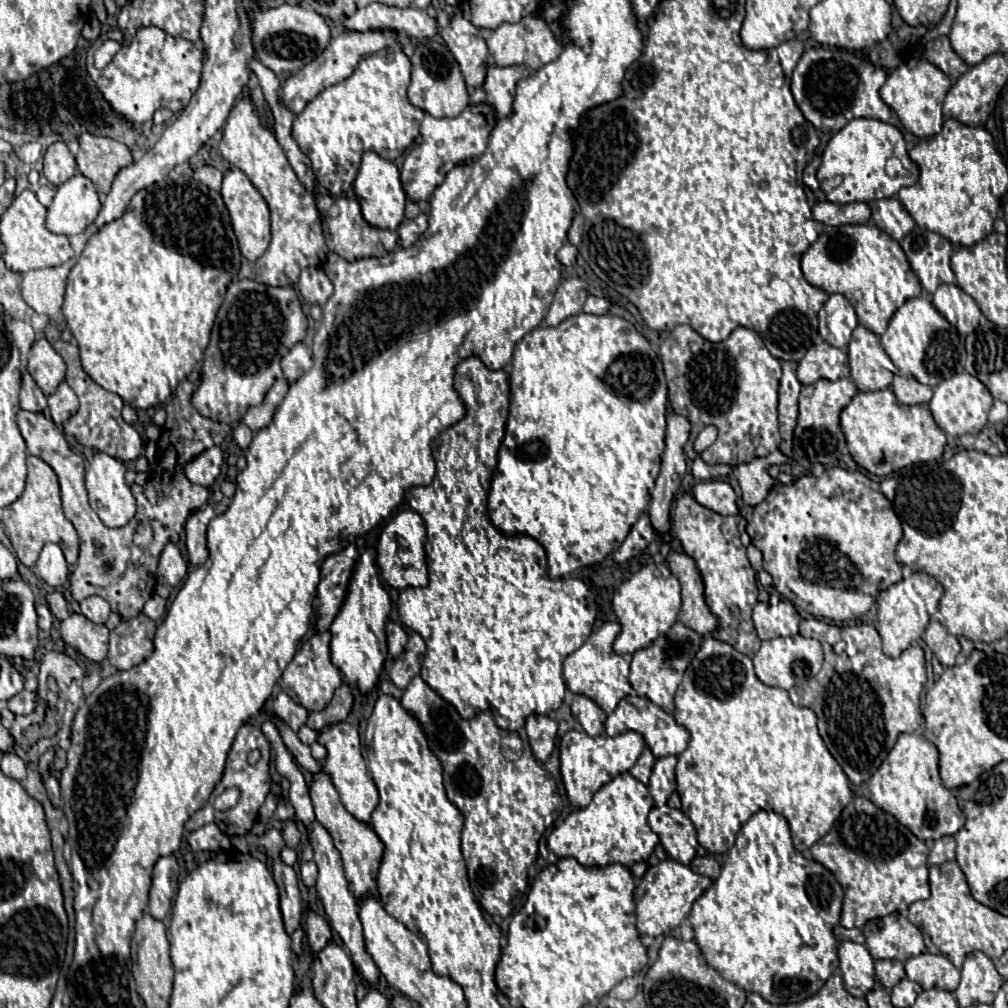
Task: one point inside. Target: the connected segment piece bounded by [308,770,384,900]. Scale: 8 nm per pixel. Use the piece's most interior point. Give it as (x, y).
(361, 849)

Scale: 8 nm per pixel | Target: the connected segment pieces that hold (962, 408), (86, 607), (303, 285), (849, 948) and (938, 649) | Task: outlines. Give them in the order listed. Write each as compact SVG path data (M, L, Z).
M960 372L954 374L948 380L942 380L942 384L938 384L934 388L934 396L930 400L930 412L936 420L936 424L950 436L962 436L962 434L978 434L988 420L988 412L992 408L992 396L990 392L986 392L986 386L970 376L968 372Z
M88 596L86 600L80 602L80 612L82 612L88 620L92 620L92 622L96 622L96 624L104 624L104 622L108 620L110 606L108 606L108 602L106 602L104 598L100 598L100 596Z
M316 266L304 268L300 272L296 288L300 290L300 294L308 304L318 304L318 306L324 306L334 290L328 276L322 272L322 268L316 268Z
M840 925L833 930L838 941L838 958L846 990L864 998L874 988L874 962L865 946L865 938L858 928L846 929Z
M940 622L928 624L928 628L924 632L924 642L932 648L932 652L936 654L936 658L940 660L942 666L946 666L946 668L954 666L954 658L960 652L960 644L952 634L948 634L948 630Z

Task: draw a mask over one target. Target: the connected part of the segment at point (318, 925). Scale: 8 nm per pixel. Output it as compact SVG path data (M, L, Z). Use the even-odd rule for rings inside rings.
M306 910L306 934L314 952L320 952L326 946L326 942L332 938L332 930L326 918L318 916L312 910Z

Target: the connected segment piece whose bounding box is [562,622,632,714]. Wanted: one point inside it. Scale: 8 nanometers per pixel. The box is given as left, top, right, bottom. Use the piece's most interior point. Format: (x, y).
(595, 671)

